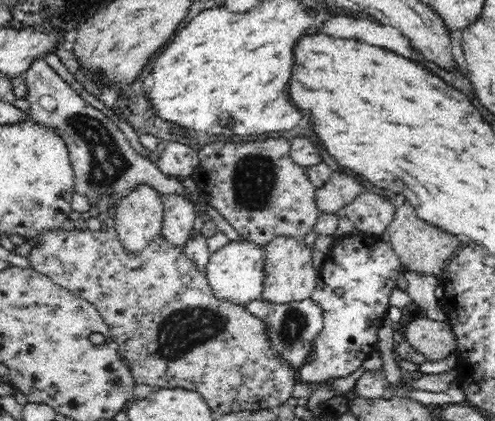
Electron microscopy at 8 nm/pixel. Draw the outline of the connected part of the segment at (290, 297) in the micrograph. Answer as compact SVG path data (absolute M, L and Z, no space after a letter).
M288 236L276 237L264 246L264 290L261 299L274 304L288 304L292 301L307 300L312 297L319 278L319 271L313 263L314 254L329 254L334 245L334 236L316 236L298 241Z

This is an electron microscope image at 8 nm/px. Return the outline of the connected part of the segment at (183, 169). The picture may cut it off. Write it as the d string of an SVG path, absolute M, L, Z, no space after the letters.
M172 141L162 151L161 158L154 162L166 175L190 177L199 164L197 150L186 144Z

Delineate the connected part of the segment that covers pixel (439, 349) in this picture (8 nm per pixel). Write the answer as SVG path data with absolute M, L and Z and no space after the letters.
M421 315L406 326L405 338L418 355L430 362L447 358L457 348L456 336L448 322L439 322Z

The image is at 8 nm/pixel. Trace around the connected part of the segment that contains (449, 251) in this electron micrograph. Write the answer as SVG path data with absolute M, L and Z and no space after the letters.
M410 201L396 208L394 218L384 234L388 236L392 249L400 257L404 270L437 276L442 275L442 270L448 260L463 245L460 240L456 239L456 235L450 234L436 225L424 222L417 215Z

